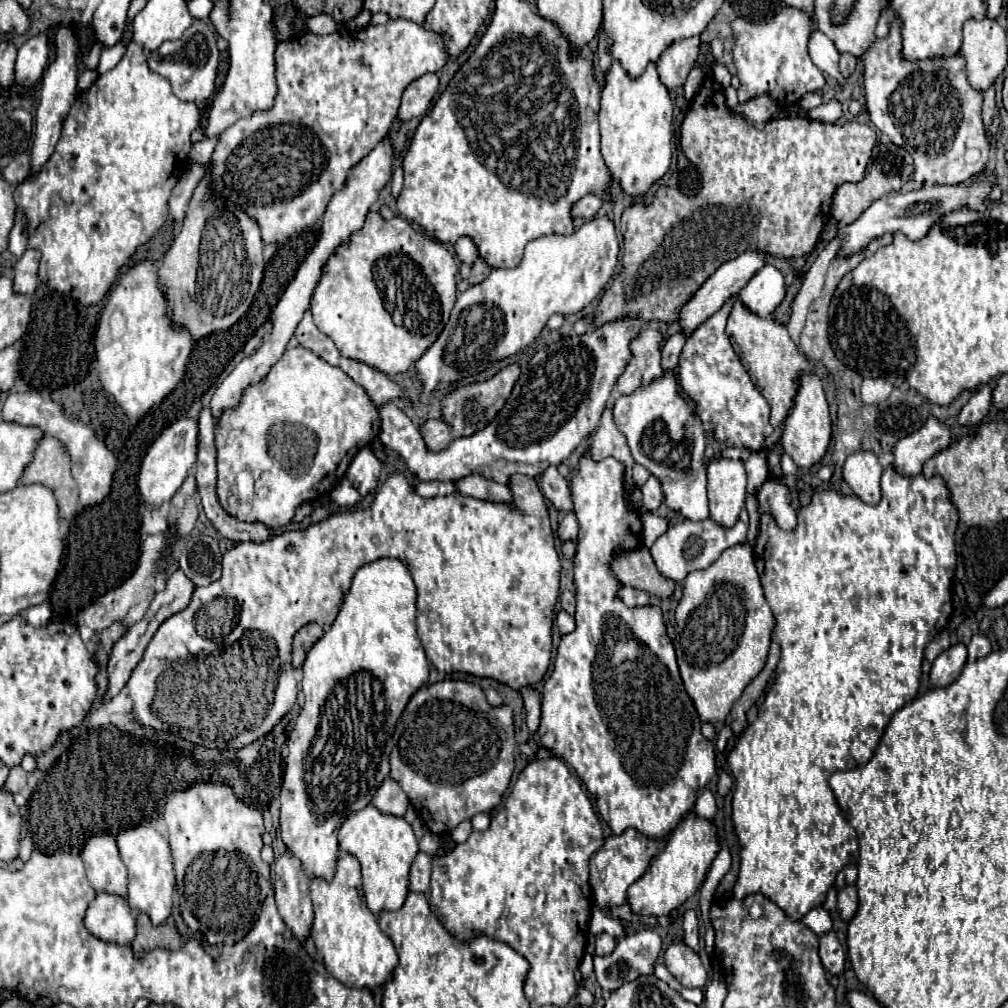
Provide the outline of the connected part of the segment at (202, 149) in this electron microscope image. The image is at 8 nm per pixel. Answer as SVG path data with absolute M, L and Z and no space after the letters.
M207 138L207 140L195 142L193 148L191 148L191 152L189 152L189 158L191 158L193 162L199 162L199 164L209 162L209 158L211 158L211 154L213 154L213 148L215 148L217 140L219 140L219 138Z

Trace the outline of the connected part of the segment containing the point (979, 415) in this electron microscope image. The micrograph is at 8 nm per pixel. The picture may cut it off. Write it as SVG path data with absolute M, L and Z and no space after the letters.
M983 388L977 394L971 396L971 400L963 406L963 410L959 412L959 424L961 426L975 426L983 420L983 416L987 414L991 406L991 390Z

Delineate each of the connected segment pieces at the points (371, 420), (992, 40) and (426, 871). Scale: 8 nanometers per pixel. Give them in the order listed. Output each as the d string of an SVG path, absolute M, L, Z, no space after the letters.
M297 346L297 348L289 348L285 350L283 358L269 370L269 374L265 376L265 380L261 384L255 384L255 386L249 386L245 392L243 392L243 398L241 398L241 404L237 408L233 408L231 412L223 412L221 420L219 420L219 430L215 432L217 436L217 498L223 506L225 512L229 512L231 516L239 518L239 520L245 520L245 522L263 522L265 526L273 528L273 530L279 530L279 528L285 528L295 510L305 504L305 502L313 502L317 500L319 496L331 492L337 482L345 476L347 472L347 466L349 462L353 460L353 456L363 448L367 446L369 442L373 442L377 436L379 436L379 430L381 430L381 420L379 420L379 410L375 408L375 404L369 400L365 388L361 388L359 384L355 384L341 368L337 366L331 366L329 362L321 360L319 356L315 356L313 352L309 352L307 348L303 346Z
M967 20L961 54L967 62L969 84L985 92L1007 66L1007 36L995 20Z
M419 852L411 864L409 890L427 894L429 892L429 880L431 880L431 856Z

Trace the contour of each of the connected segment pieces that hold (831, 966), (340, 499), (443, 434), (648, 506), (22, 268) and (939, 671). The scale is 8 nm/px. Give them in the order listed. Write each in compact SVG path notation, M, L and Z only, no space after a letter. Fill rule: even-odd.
M831 930L827 934L821 936L821 948L819 948L819 956L823 966L831 972L831 974L841 974L843 972L843 964L845 964L845 952L837 940L837 934Z
M343 478L341 484L331 492L331 498L333 498L335 504L339 504L339 506L343 506L343 508L351 508L351 506L355 506L355 504L361 502L359 492L349 484L347 478Z
M431 418L431 420L427 420L427 422L421 426L421 436L423 436L427 448L433 450L433 452L445 450L445 448L449 446L449 442L453 440L449 426L447 426L441 418Z
M649 474L649 480L641 486L641 494L643 494L643 508L647 512L655 512L663 502L661 482L653 474Z
M27 250L21 260L17 260L13 272L13 290L17 294L27 294L33 296L37 288L37 266L39 266L39 252L37 250Z
M965 644L951 646L943 654L939 654L935 658L935 662L933 662L931 676L929 676L931 686L935 686L935 688L949 686L961 674L961 668L965 666L965 662L967 662L967 648L965 648Z

